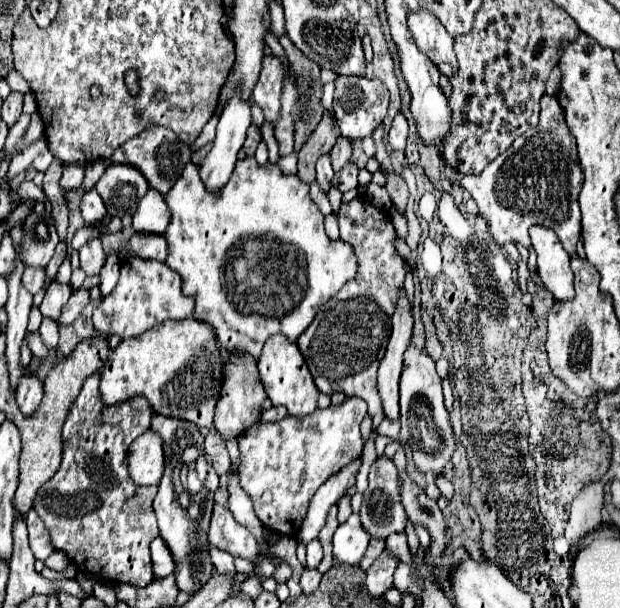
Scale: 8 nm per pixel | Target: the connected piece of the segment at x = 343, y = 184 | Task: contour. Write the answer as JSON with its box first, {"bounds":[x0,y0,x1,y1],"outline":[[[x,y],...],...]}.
{"bounds":[331,162,357,192],"outline":[[[347,162],[339,172],[335,172],[331,184],[341,192],[357,188],[357,166],[353,162]]]}

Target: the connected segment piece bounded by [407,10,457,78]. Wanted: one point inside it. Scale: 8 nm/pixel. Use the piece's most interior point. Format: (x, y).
(432, 39)

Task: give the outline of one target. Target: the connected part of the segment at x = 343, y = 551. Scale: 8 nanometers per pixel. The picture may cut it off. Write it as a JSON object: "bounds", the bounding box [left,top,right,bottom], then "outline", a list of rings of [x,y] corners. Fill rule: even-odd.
{"bounds":[333,514,369,564],"outline":[[[351,514],[345,524],[335,530],[333,556],[337,562],[359,564],[369,544],[369,534],[359,526],[359,516]]]}

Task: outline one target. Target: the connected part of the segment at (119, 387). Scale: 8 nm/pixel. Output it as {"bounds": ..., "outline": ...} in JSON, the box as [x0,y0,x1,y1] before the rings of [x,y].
{"bounds":[99,318,223,428],"outline":[[[187,318],[179,322],[167,320],[141,336],[121,340],[121,344],[111,350],[107,364],[101,368],[99,390],[101,400],[107,406],[143,396],[155,414],[189,420],[199,428],[213,428],[221,380],[223,356],[217,348],[215,332],[211,326]]]}

